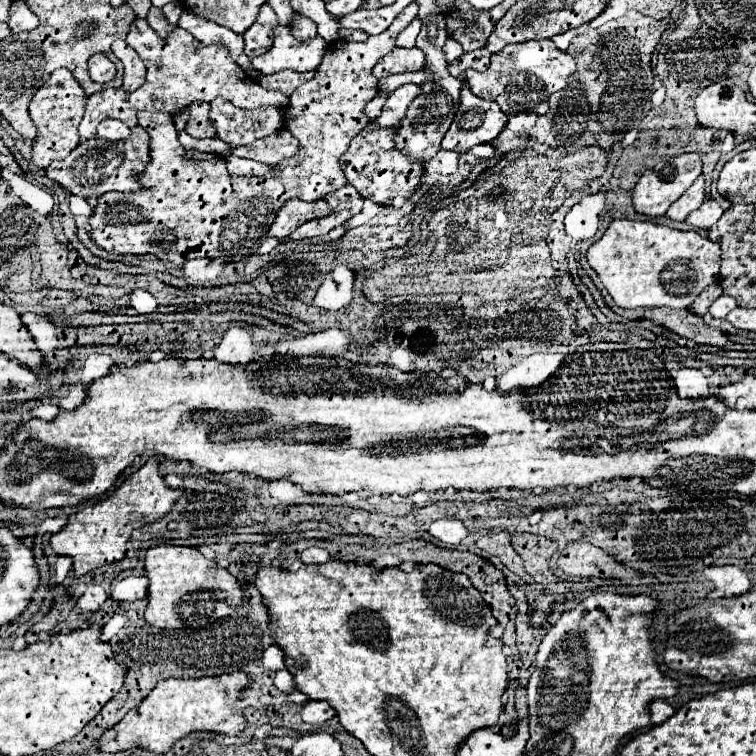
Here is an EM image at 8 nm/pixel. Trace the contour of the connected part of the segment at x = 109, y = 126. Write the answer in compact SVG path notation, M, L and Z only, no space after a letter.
M102 120L98 124L98 136L106 140L126 140L130 136L130 128L118 120Z

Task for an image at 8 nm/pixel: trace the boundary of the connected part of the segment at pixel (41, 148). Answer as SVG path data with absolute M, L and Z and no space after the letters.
M54 70L50 78L46 80L44 86L38 88L38 92L30 100L30 118L34 126L38 128L38 140L34 142L32 148L32 164L38 168L46 168L52 160L62 160L70 154L72 148L78 146L80 136L78 136L78 124L84 116L84 106L86 106L86 92L80 88L76 78L66 70Z

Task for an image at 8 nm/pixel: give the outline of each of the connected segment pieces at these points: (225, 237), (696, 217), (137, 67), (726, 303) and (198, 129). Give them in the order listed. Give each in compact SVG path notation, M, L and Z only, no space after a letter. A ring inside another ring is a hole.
M412 2L402 10L396 20L378 36L370 36L366 42L338 42L326 50L326 56L310 82L304 82L290 96L290 124L288 130L294 138L298 138L300 148L290 160L282 160L278 170L270 178L250 176L236 178L228 176L226 160L216 154L206 154L198 150L184 150L178 142L178 134L170 114L164 112L140 112L138 124L150 136L150 164L138 176L142 188L138 192L106 192L98 198L98 204L90 216L90 238L114 254L154 254L160 260L182 266L192 258L234 258L234 256L250 256L256 254L262 240L268 236L268 228L272 226L276 212L282 208L286 200L300 198L304 202L314 202L324 198L326 194L342 188L346 184L346 176L340 168L340 156L348 150L352 138L362 132L370 118L364 114L364 106L378 94L376 78L372 76L374 64L386 56L398 38L398 34L416 18L418 6ZM178 230L178 236L172 232Z
M706 200L698 210L694 210L686 222L692 224L694 228L700 228L700 230L708 230L712 224L718 222L718 218L722 216L722 206L716 202L716 200Z
M116 40L112 44L112 52L124 64L122 88L126 91L134 91L142 86L146 80L146 67L143 62L140 62L140 56L124 40Z
M722 294L712 306L710 306L710 316L712 318L724 318L730 310L734 310L736 308L736 300L734 298L730 298L730 296L726 296L726 294Z
M194 102L194 104L190 104L188 110L190 110L190 118L188 118L184 130L194 138L214 138L216 130L208 118L210 106L206 102Z

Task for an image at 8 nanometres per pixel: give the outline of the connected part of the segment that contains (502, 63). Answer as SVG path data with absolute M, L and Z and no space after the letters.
M536 40L536 42L522 42L510 44L502 52L492 54L492 62L486 72L466 70L464 78L472 90L472 94L494 100L500 104L502 112L508 116L520 112L534 112L546 114L548 112L548 98L568 86L570 76L576 72L576 58L558 50L552 40Z

